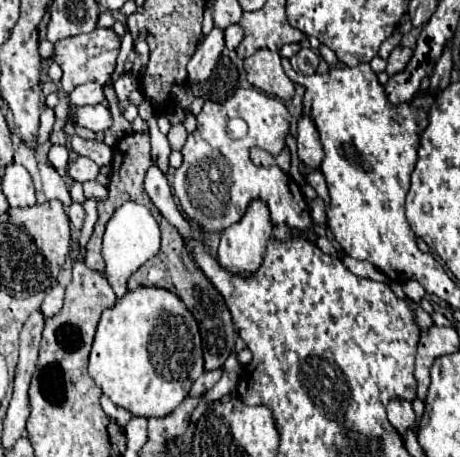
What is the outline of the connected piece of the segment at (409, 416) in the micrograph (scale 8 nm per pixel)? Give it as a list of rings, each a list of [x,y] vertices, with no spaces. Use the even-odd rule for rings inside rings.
[[[390,400],[388,404],[388,420],[390,424],[404,436],[408,428],[412,428],[414,424],[414,410],[412,410],[412,404],[410,402],[404,402],[404,400]]]

